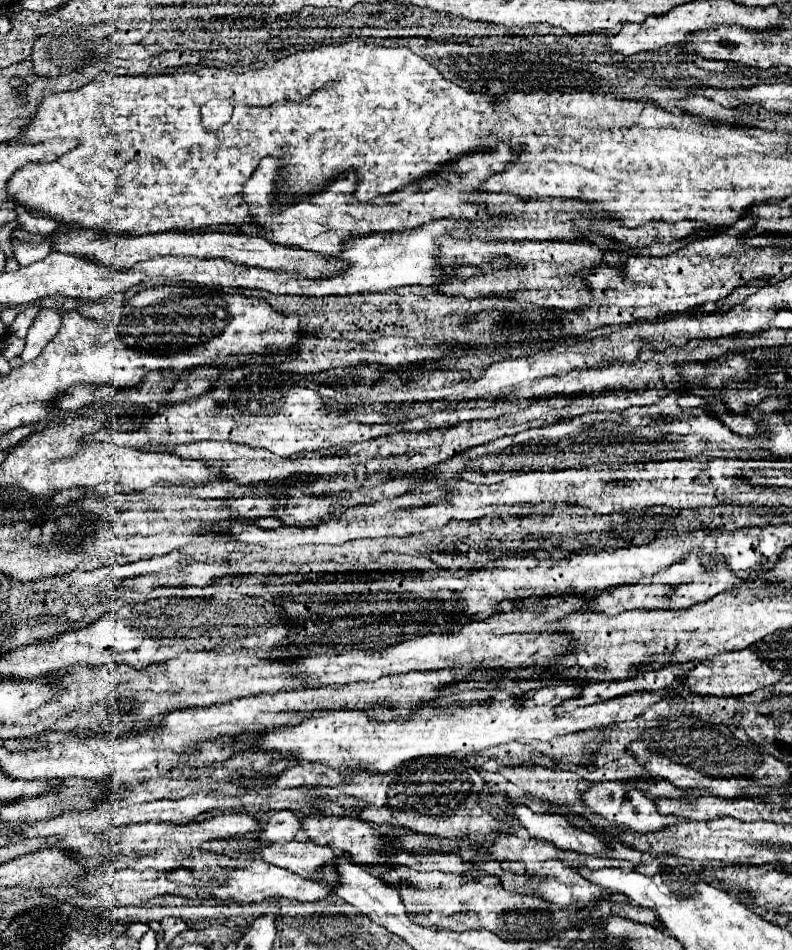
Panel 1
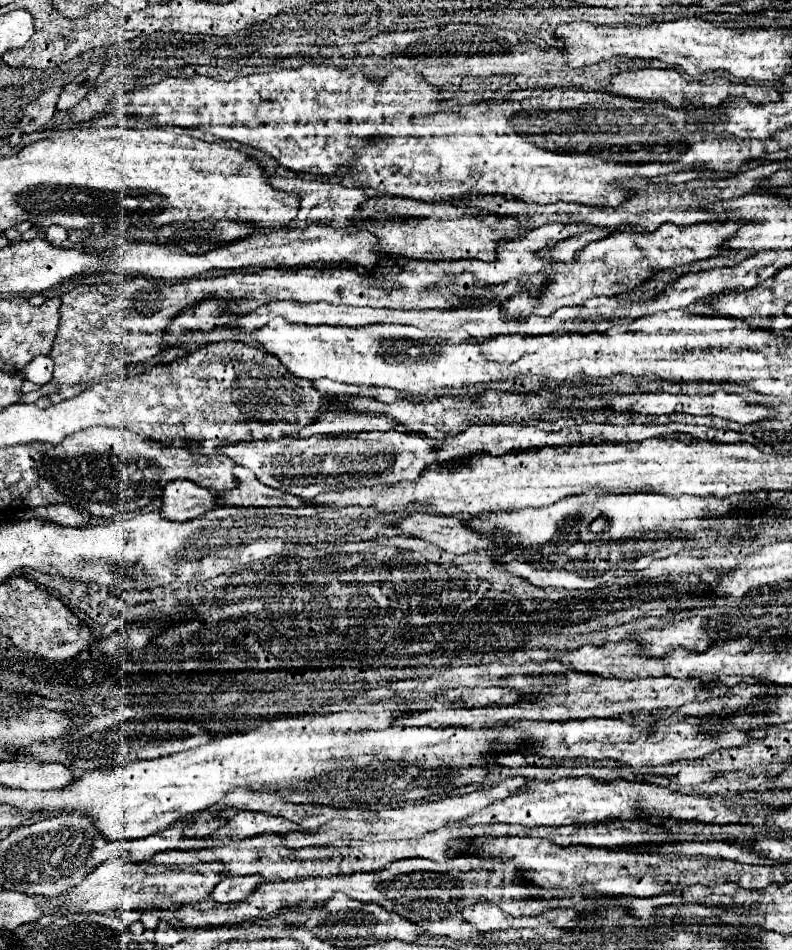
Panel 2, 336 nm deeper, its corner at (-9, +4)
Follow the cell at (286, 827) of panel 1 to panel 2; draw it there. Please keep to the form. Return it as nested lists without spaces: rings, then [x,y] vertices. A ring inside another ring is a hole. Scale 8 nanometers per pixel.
[[[253,874],[253,876],[233,876],[233,878],[223,878],[211,892],[211,898],[215,902],[243,902],[247,900],[249,892],[261,884],[263,876]]]

